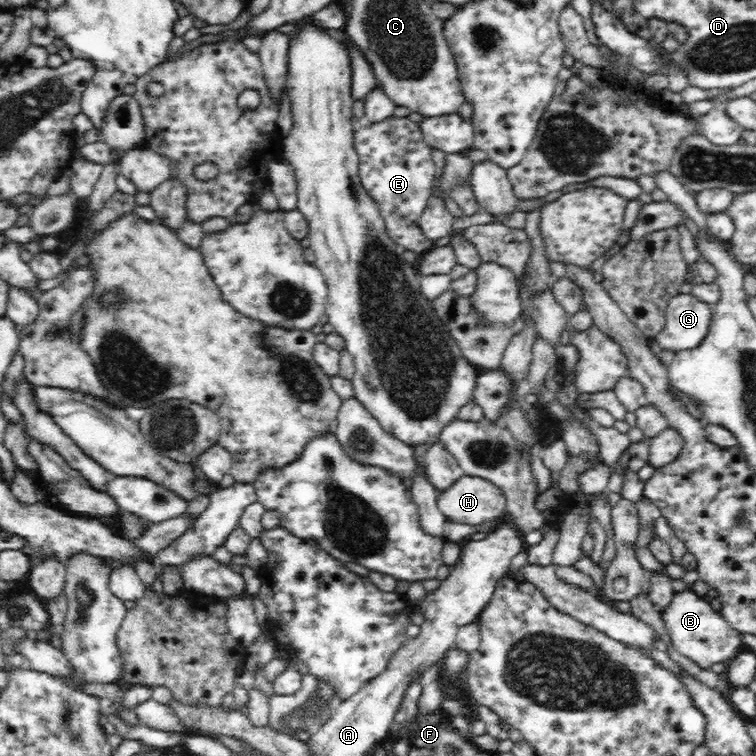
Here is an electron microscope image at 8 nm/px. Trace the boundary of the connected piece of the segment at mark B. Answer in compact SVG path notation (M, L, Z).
M693 590L675 593L670 608L662 614L662 618L674 648L702 668L706 669L713 662L726 662L742 647L740 632L712 608L708 598L700 597Z

